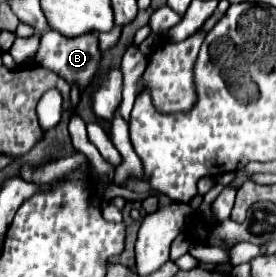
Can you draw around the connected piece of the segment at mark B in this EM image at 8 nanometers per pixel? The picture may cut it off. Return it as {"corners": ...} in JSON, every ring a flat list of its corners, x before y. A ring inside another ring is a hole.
{"corners":[[48,30,42,34,36,62,40,66,60,74,70,86,78,84,78,88,82,92,92,84,92,78,96,76,98,66,102,62,102,50,100,50,100,42,98,42,98,34,80,34,80,38,64,38,64,34,58,34,56,30]]}

